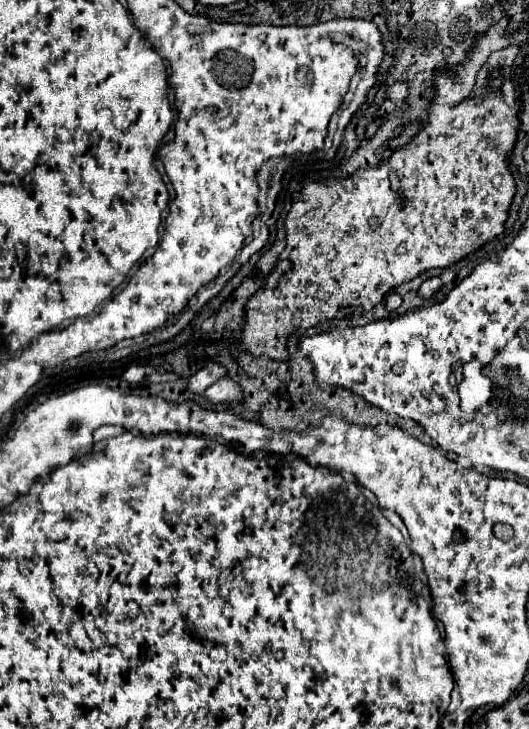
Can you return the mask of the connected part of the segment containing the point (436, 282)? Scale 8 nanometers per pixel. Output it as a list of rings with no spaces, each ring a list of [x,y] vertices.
[[[431,277],[431,279],[423,281],[423,285],[419,287],[417,295],[419,295],[421,299],[431,299],[431,297],[441,289],[441,287],[443,287],[443,281],[441,281],[439,277]]]

